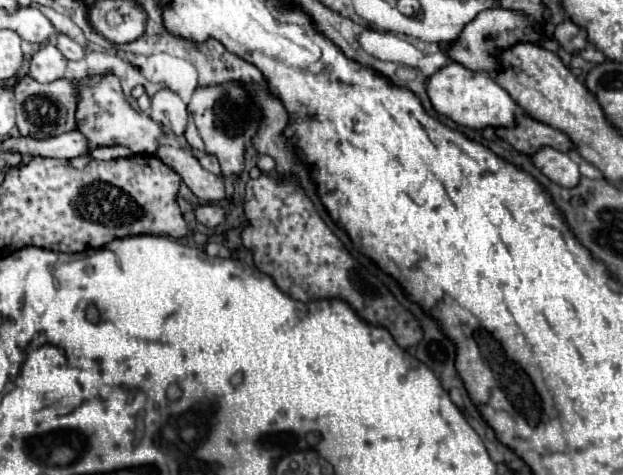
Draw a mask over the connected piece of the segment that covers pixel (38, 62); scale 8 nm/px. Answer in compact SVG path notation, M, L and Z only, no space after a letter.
M44 44L32 58L30 58L30 76L38 82L52 82L66 74L68 60L60 54L54 44Z

